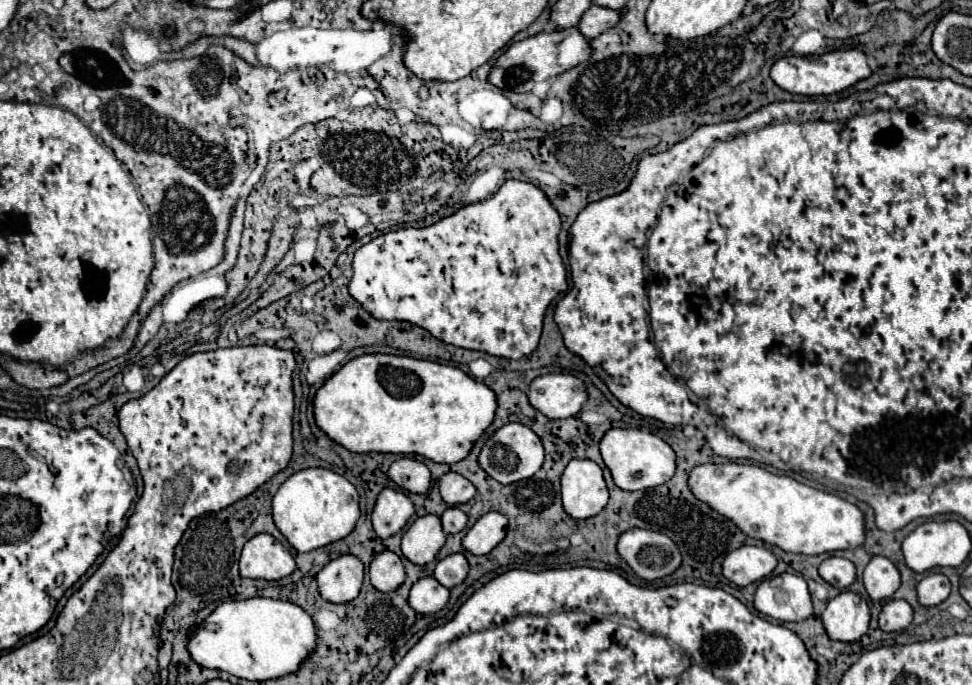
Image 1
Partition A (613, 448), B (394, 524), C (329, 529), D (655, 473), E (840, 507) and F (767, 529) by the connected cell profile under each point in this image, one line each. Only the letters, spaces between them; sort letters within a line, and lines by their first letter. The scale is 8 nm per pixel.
A D
B
C
E F

